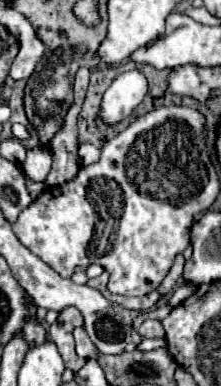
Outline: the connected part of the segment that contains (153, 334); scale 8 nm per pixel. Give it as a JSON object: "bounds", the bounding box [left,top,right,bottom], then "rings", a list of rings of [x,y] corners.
{"bounds":[137,320,165,338],"rings":[[[145,320],[145,322],[137,328],[137,332],[141,332],[143,338],[163,338],[163,336],[165,336],[163,326],[161,326],[159,320]]]}

